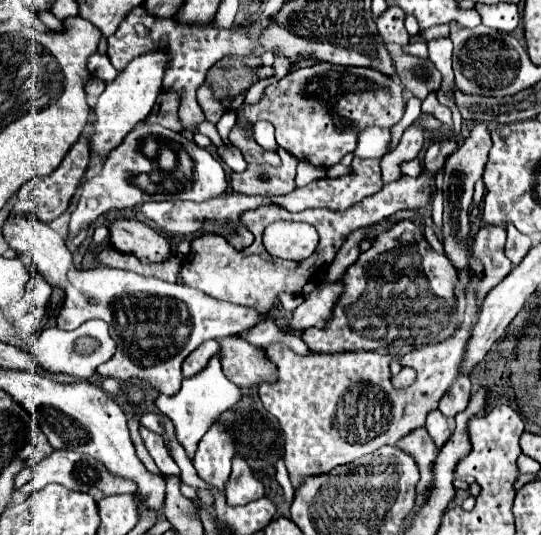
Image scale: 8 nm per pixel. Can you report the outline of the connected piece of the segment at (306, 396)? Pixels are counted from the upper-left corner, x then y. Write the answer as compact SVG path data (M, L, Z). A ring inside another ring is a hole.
M484 226L484 228L478 230L478 234L474 234L472 254L478 256L484 262L484 278L480 280L472 272L472 280L470 280L470 286L466 290L464 324L450 340L417 348L405 354L400 360L401 365L409 365L416 370L416 380L408 388L394 388L392 386L392 382L390 382L390 378L392 378L392 374L390 374L392 354L382 354L378 350L374 350L374 352L358 350L358 352L300 356L290 346L282 344L282 342L272 342L264 350L266 356L278 368L278 378L276 378L276 382L262 382L258 386L258 390L260 390L258 396L264 404L264 408L280 422L280 428L284 430L284 436L286 436L286 456L284 456L284 460L286 460L288 472L292 472L292 488L294 490L298 490L298 486L302 486L302 480L306 476L326 474L326 472L334 470L336 466L350 464L364 454L376 452L382 446L394 446L400 438L410 434L410 430L424 426L426 414L430 414L430 410L438 408L440 398L448 392L452 382L458 378L460 362L462 362L462 356L464 356L464 350L466 350L466 342L468 342L470 332L472 332L474 318L478 316L482 298L488 294L488 290L492 290L492 286L502 282L506 278L506 274L512 270L512 262L504 254L504 244L506 244L506 230L502 226ZM370 388L376 388L376 390L382 392L380 400L390 402L390 410L356 410L356 406L364 406L364 404L360 404L360 400L366 400L366 394L372 394L372 392L368 392Z

